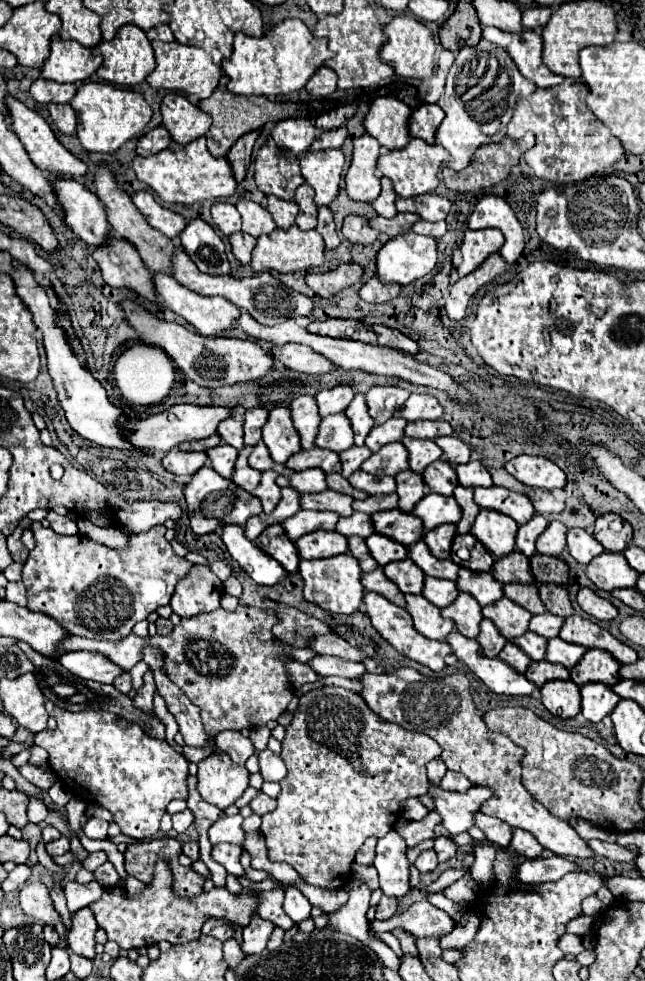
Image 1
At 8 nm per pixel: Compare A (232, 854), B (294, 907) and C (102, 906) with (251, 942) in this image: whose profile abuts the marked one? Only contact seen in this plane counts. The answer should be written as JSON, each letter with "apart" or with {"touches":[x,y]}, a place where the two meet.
{"A":"apart","B":"apart","C":{"touches":[249,922]}}

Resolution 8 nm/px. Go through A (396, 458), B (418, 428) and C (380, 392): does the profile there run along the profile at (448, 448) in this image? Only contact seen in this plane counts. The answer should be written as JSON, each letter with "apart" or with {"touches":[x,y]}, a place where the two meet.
{"A":"apart","B":{"touches":[444,436]},"C":"apart"}

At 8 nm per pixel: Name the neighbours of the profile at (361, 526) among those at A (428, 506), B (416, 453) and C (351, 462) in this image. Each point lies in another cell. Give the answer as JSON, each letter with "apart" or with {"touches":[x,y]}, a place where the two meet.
{"A":"apart","B":"apart","C":"apart"}

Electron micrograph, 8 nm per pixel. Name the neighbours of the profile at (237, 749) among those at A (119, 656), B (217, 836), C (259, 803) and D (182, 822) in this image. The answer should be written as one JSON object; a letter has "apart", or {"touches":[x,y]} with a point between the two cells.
{"A":{"touches":[225,729]},"B":"apart","C":"apart","D":"apart"}

